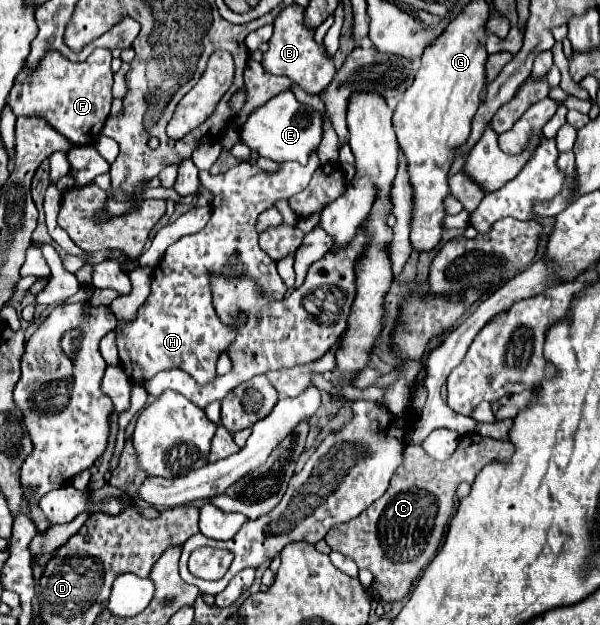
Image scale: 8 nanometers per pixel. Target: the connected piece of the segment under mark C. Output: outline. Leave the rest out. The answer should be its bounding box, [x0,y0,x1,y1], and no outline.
[325,433,511,601]

